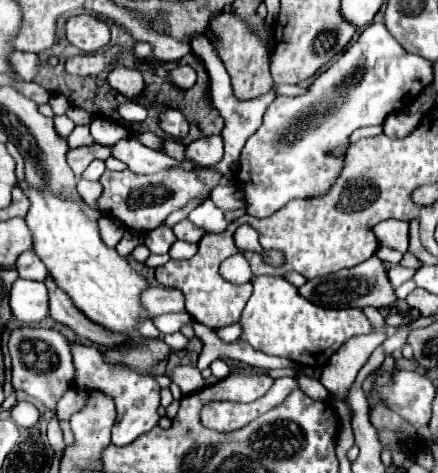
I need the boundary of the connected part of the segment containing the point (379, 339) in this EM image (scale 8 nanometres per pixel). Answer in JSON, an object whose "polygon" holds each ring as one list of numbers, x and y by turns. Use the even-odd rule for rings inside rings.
{"polygon":[[386,330,348,339,322,367,322,385,338,399,346,395,372,351,387,339]]}

